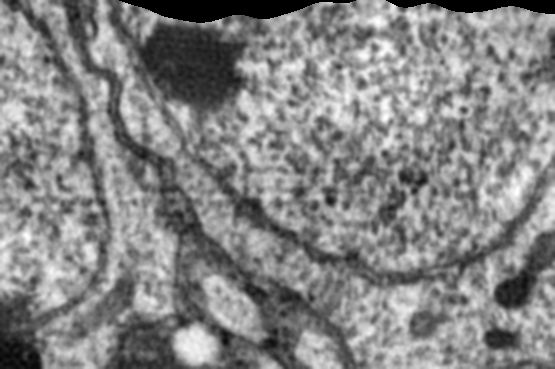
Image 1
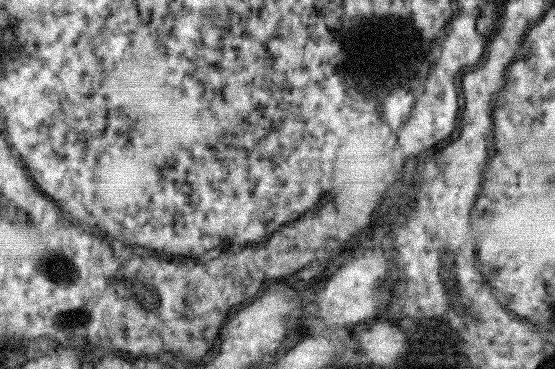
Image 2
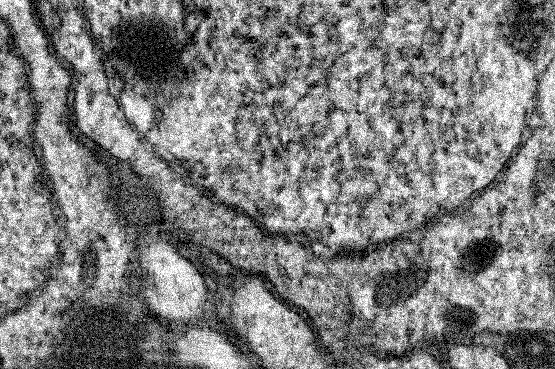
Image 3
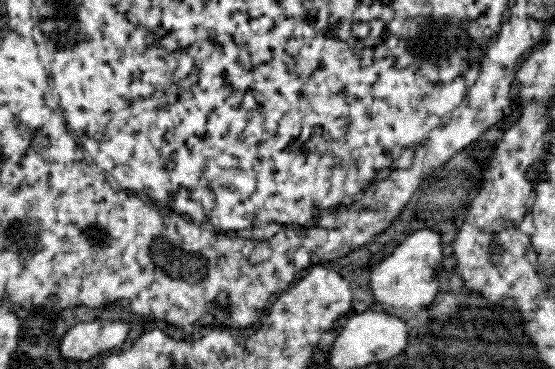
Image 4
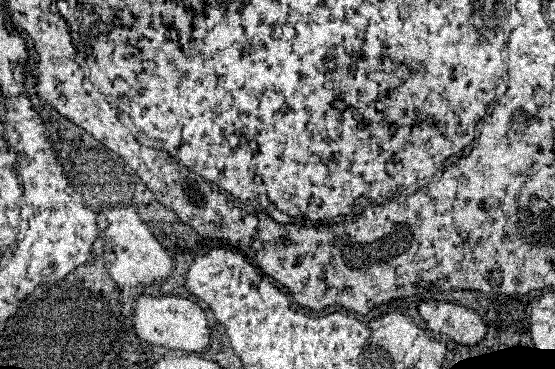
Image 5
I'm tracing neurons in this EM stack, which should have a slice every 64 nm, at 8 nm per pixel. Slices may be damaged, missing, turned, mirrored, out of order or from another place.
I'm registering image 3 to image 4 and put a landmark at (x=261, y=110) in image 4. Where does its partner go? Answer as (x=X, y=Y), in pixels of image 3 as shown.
(x=318, y=115)

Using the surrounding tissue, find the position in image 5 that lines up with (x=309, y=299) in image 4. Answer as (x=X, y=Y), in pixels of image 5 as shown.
(x=241, y=284)

